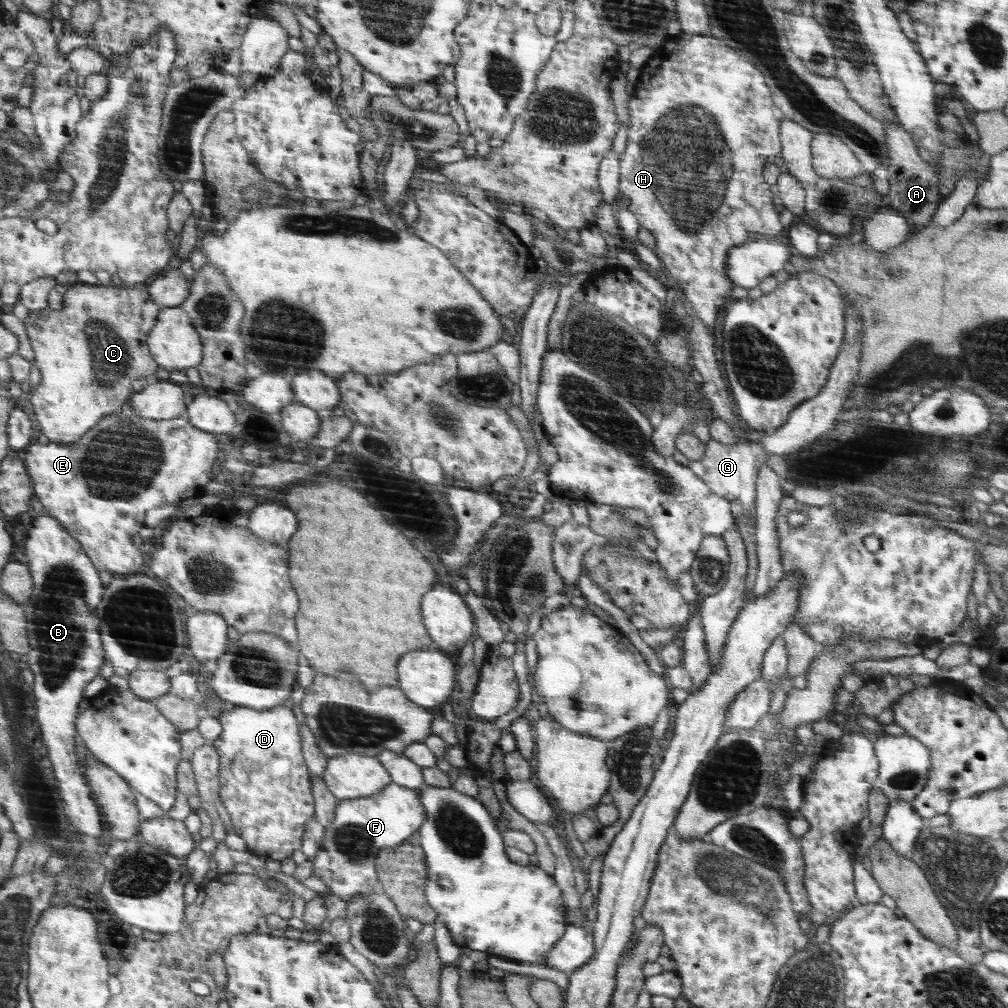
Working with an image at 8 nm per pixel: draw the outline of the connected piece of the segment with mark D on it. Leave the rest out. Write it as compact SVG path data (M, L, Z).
M290 706L262 712L236 708L222 712L219 718L224 723L224 732L214 746L221 756L222 800L236 833L245 840L248 851L266 859L285 861L300 848L306 822L315 818L316 813L312 775L304 764L300 744L301 726Z

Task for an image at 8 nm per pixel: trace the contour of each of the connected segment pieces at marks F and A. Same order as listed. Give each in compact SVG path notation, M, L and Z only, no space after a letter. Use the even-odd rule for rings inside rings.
M394 782L374 796L339 801L332 824L328 824L328 828L325 828L320 852L311 860L313 874L330 888L327 893L335 894L347 903L350 902L350 897L372 893L380 885L375 866L380 849L398 846L408 840L410 834L421 828L427 816L425 806L422 805L421 800L418 800L416 789L409 789Z
M891 123L885 124L888 135L890 162L888 164L889 192L886 196L888 206L900 212L911 224L930 224L937 206L943 199L940 187L940 177L930 165L929 160L923 157L918 150L911 133Z

